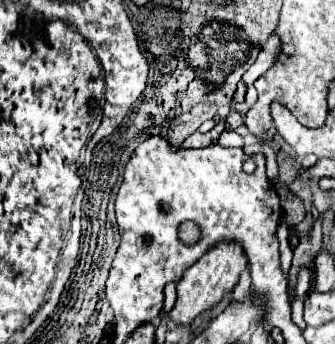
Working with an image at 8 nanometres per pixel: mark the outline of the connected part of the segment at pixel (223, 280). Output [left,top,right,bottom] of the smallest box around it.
[168,242,248,326]

